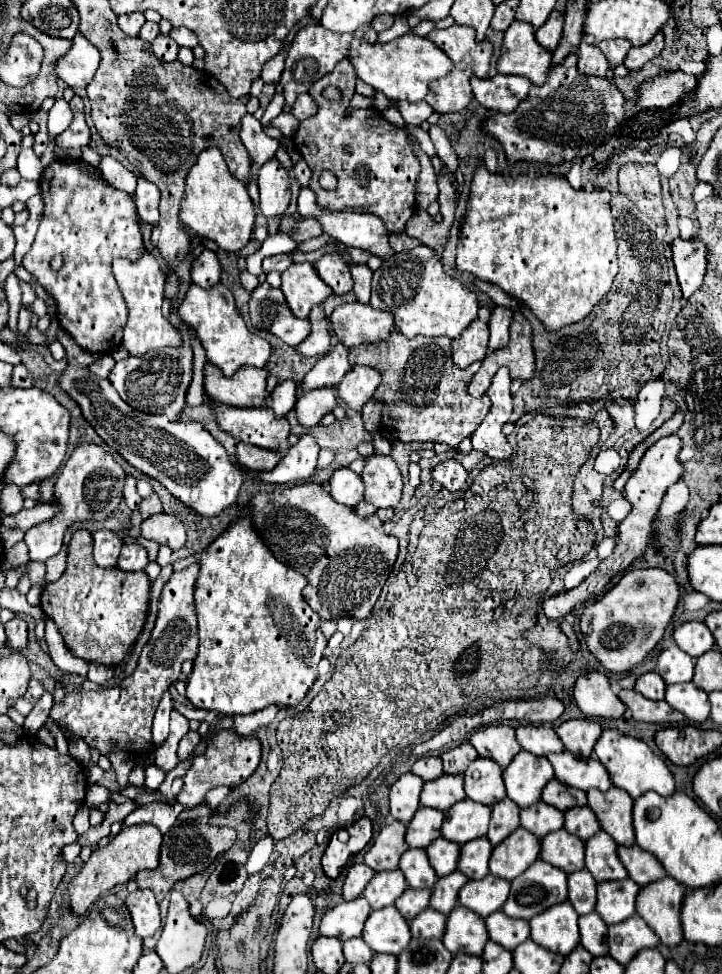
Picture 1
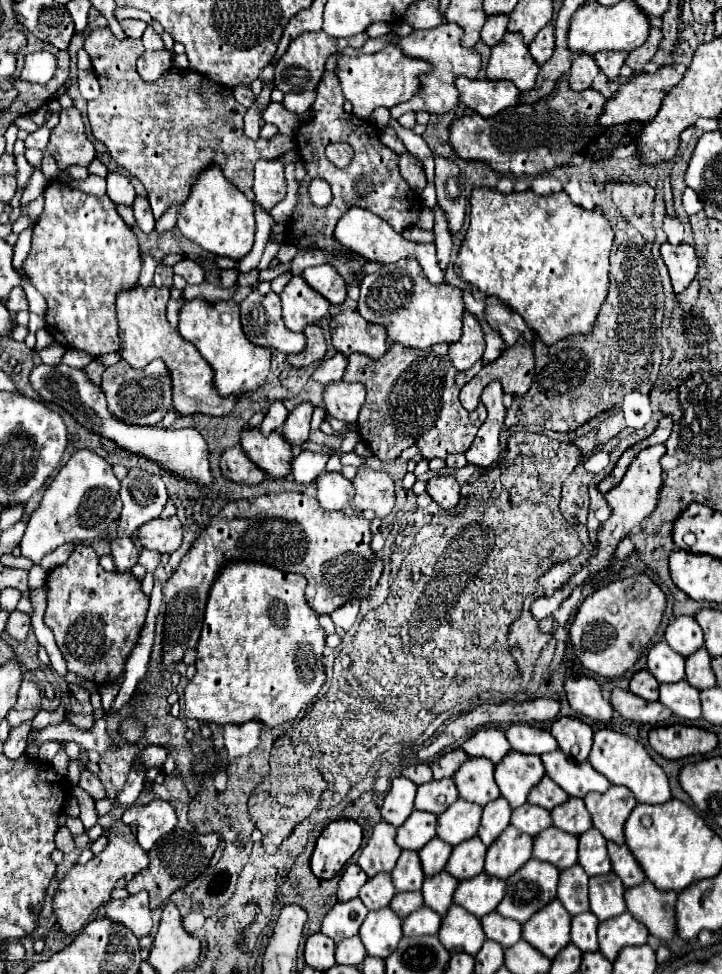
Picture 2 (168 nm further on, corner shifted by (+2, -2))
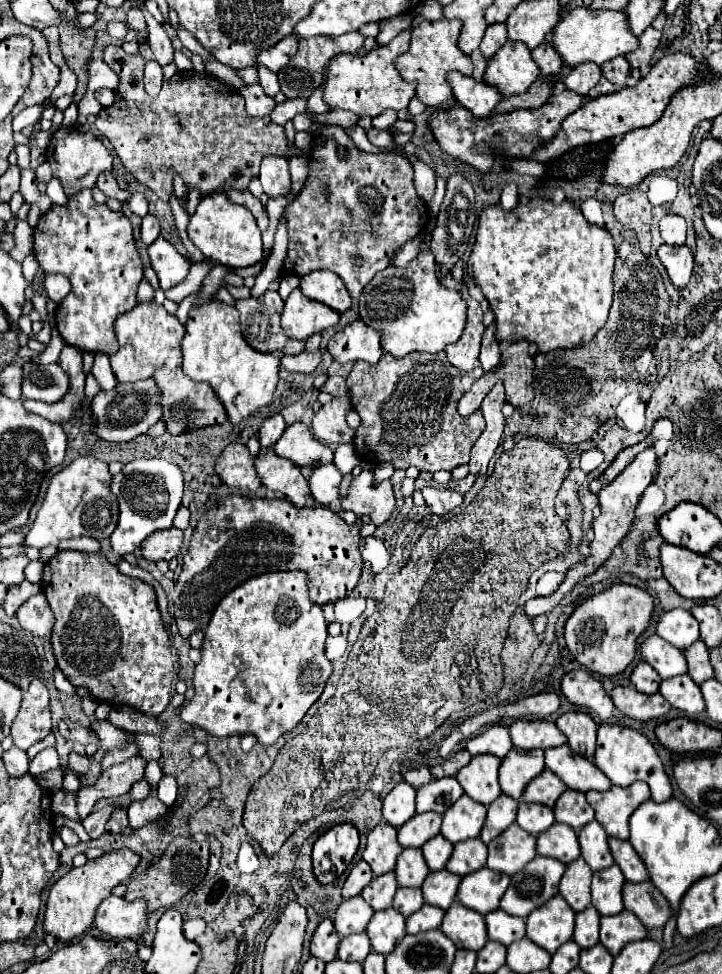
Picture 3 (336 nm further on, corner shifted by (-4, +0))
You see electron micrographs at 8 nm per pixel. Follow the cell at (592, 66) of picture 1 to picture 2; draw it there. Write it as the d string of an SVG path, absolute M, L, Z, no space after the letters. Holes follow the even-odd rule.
M578 54L570 68L570 88L576 92L590 88L594 78L598 76L598 72L600 72L600 68L598 68L594 56Z

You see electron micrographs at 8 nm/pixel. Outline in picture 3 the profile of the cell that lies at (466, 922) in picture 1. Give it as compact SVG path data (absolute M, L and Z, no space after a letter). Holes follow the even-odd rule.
M454 900L450 910L446 910L440 930L458 948L466 948L474 952L478 952L488 942L484 916L474 910L466 910L466 906L462 906L458 900Z

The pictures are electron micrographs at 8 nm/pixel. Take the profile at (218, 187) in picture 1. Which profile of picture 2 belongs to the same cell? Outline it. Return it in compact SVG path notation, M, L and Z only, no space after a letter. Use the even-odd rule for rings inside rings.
M212 164L202 170L192 184L188 200L178 210L176 228L206 252L240 260L254 244L254 202L228 182L218 164Z

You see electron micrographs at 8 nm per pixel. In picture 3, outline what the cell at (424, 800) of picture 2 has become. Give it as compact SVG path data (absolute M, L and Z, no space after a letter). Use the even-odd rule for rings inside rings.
M440 778L416 790L416 812L444 814L464 794L456 778Z

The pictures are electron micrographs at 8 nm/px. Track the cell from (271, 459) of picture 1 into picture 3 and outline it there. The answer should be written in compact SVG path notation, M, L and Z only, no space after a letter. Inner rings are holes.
M230 444L220 454L216 466L216 474L224 484L242 490L256 490L260 486L260 478L254 470L254 458L250 456L244 444Z

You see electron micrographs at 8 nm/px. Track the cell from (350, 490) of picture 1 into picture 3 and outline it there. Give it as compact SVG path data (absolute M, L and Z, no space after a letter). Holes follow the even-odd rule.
M324 464L312 470L308 486L312 492L312 498L318 504L330 504L338 500L338 486L342 482L342 474L334 464Z

